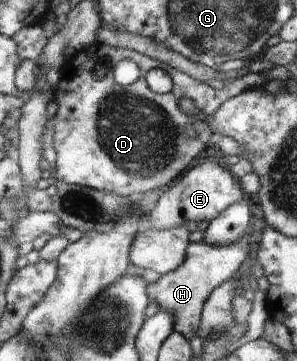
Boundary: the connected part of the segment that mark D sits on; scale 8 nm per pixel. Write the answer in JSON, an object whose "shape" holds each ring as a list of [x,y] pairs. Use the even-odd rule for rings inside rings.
{"shape":[[[94,43],[83,51],[77,51],[74,56],[66,58],[60,66],[60,82],[54,88],[54,100],[58,104],[56,110],[56,123],[52,134],[53,146],[56,151],[56,166],[53,180],[64,181],[71,185],[84,185],[88,188],[117,194],[121,197],[134,197],[140,193],[161,191],[170,185],[174,178],[182,175],[188,164],[202,151],[210,150],[210,136],[213,134],[210,125],[196,116],[187,116],[180,110],[179,102],[182,98],[190,98],[196,108],[201,110],[206,117],[229,98],[244,92],[252,87],[264,84],[262,73],[240,73],[234,82],[229,83],[221,90],[216,90],[208,83],[194,80],[191,76],[172,68],[161,60],[150,58],[139,52],[114,48],[102,43]],[[133,60],[141,70],[140,78],[134,84],[120,86],[113,78],[113,64],[118,61]],[[151,68],[163,68],[170,75],[173,88],[165,94],[152,91],[146,84],[145,75]],[[94,70],[104,70],[104,78],[94,78]],[[192,126],[196,136],[186,134],[186,128]]]}

